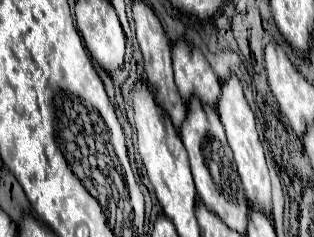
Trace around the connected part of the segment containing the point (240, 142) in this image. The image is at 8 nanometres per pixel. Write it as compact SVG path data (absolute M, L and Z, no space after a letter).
M234 74L226 82L222 82L222 96L220 96L220 102L218 102L216 110L218 110L220 120L224 124L224 130L226 130L226 136L228 136L228 144L230 144L230 148L234 152L234 164L236 164L236 170L238 170L238 176L242 180L244 194L248 198L250 206L256 206L266 216L270 216L270 212L272 212L270 176L268 176L268 166L266 166L266 158L264 158L264 148L262 148L258 132L256 132L256 118L254 118L246 98L244 98L242 84L240 84L240 80Z

